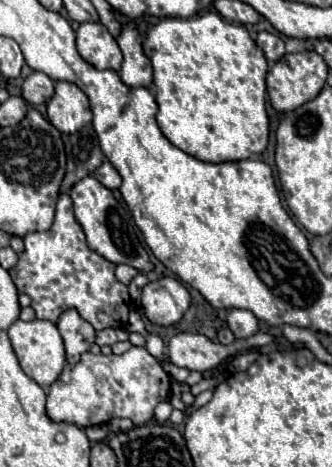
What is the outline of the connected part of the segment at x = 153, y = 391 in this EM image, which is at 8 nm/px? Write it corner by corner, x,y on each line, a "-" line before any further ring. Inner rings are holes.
131,347
123,355
85,353
77,365
67,363
59,379
49,387
47,415
51,421
73,423
81,429
87,429
91,425
105,425
111,421
111,417
125,417
125,419
131,419
135,425
145,425
153,419
153,411
157,403
169,399
169,389
171,389
171,377
165,373
161,363
153,355
149,355
145,347

